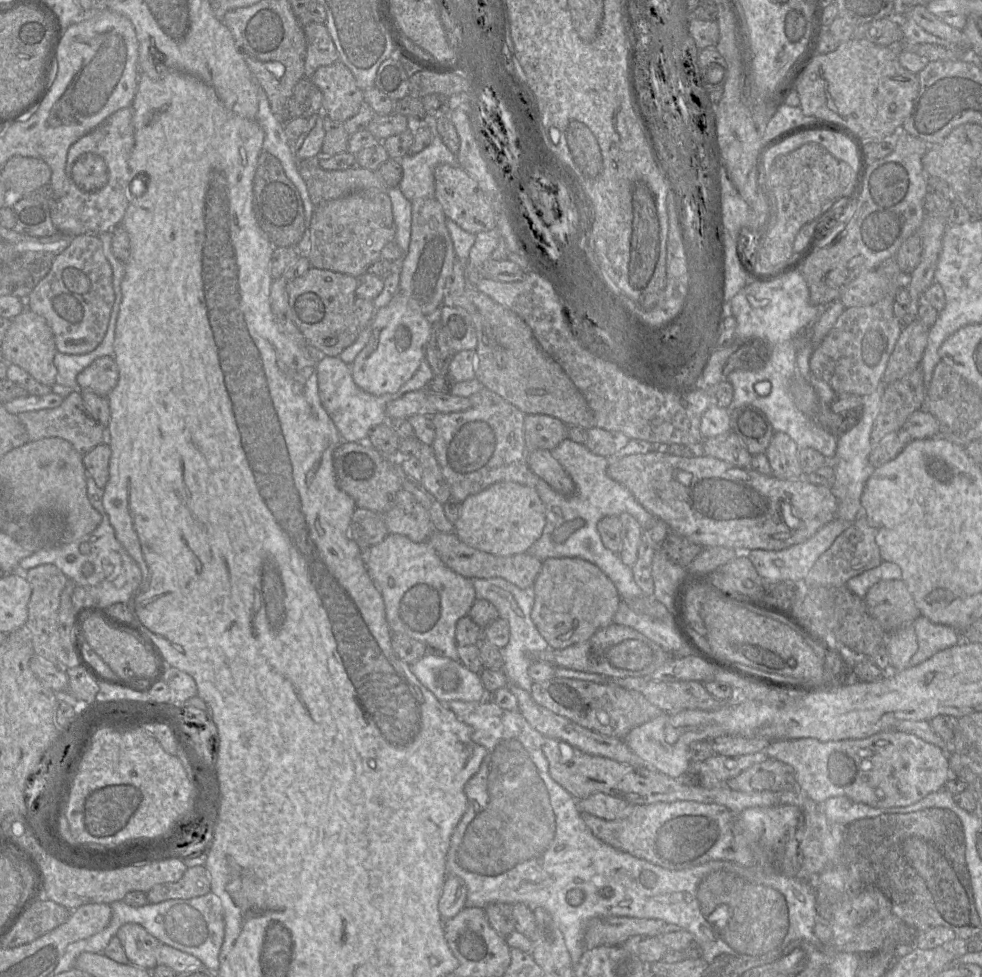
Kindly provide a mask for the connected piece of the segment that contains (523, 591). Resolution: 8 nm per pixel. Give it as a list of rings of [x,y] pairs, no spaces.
[[[501,577],[471,579],[476,599],[485,599],[491,602],[498,611],[499,617],[505,619],[509,625],[509,641],[501,648],[503,657],[503,670],[508,683],[517,685],[530,692],[533,680],[528,674],[533,654],[548,648],[548,643],[541,636],[531,620],[531,611],[534,604],[534,595],[531,588],[519,588]]]

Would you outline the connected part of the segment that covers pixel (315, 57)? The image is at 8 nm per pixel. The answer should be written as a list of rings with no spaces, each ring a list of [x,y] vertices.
[[[311,22],[303,27],[306,37],[305,77],[321,66],[339,61],[339,54],[325,24]]]

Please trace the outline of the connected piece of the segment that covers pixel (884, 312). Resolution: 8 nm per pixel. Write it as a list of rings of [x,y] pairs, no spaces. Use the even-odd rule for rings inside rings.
[[[896,256],[883,261],[876,271],[888,278],[888,293],[873,305],[846,308],[809,359],[811,373],[826,382],[835,393],[865,396],[874,392],[903,328],[894,315],[893,307],[897,292],[903,286],[909,286],[910,276],[900,270]]]

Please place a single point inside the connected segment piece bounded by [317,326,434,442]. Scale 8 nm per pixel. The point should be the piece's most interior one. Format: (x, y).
(354, 412)

